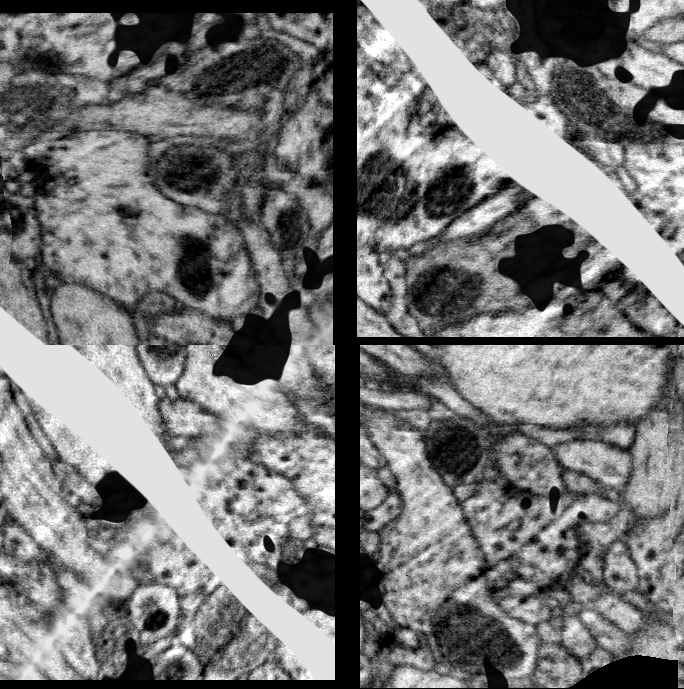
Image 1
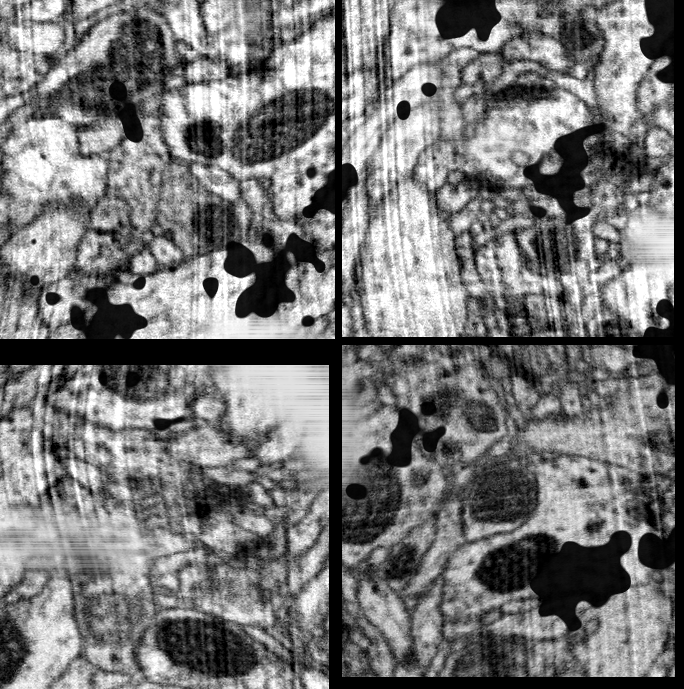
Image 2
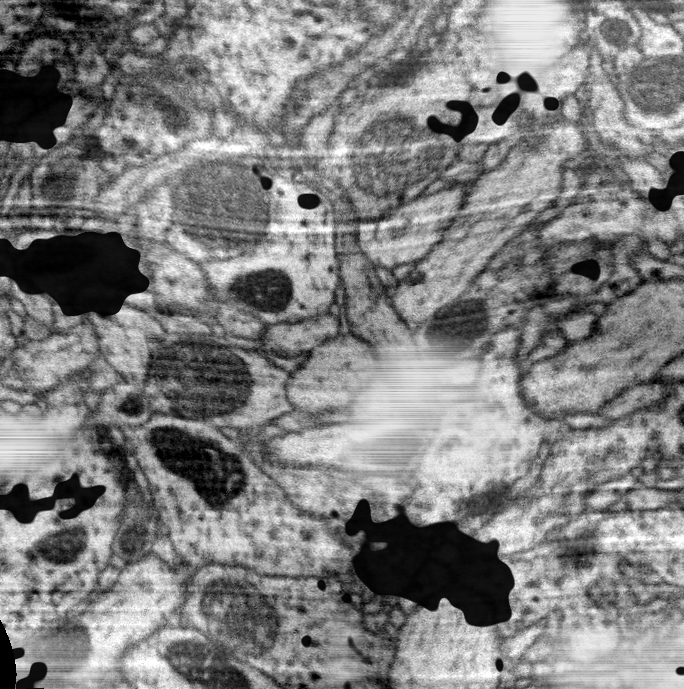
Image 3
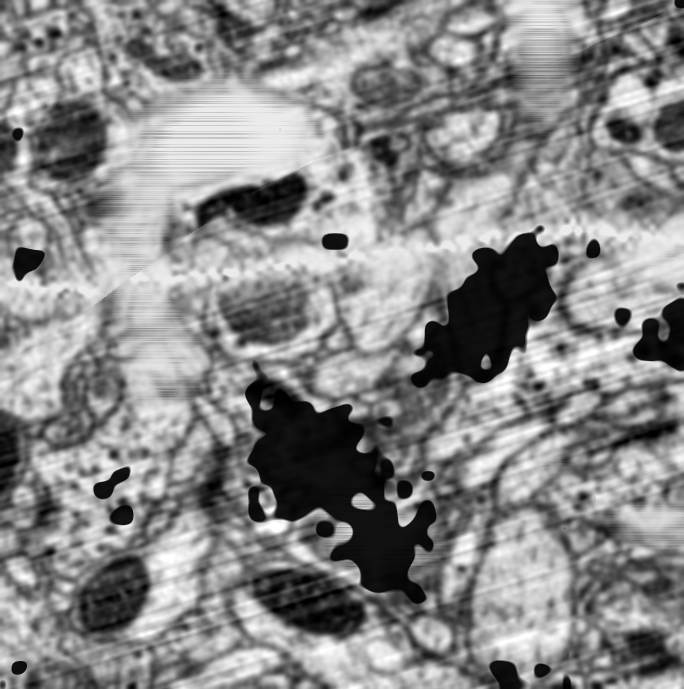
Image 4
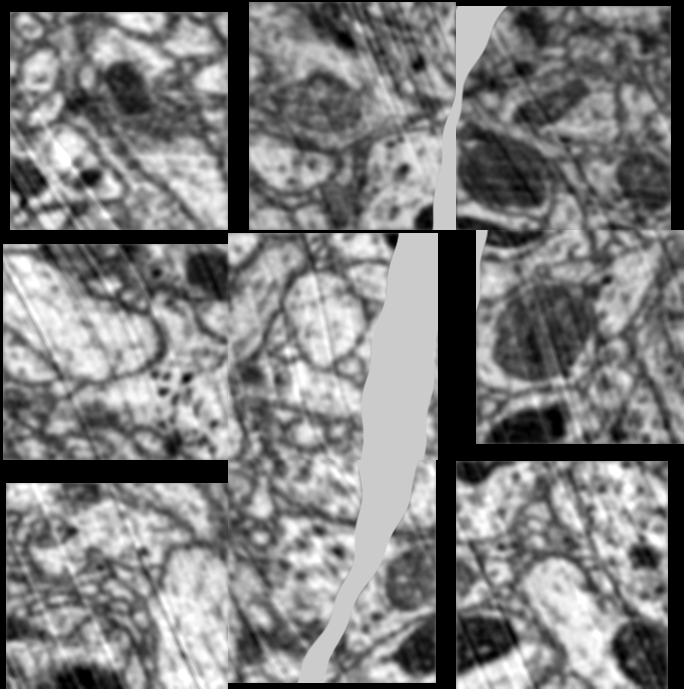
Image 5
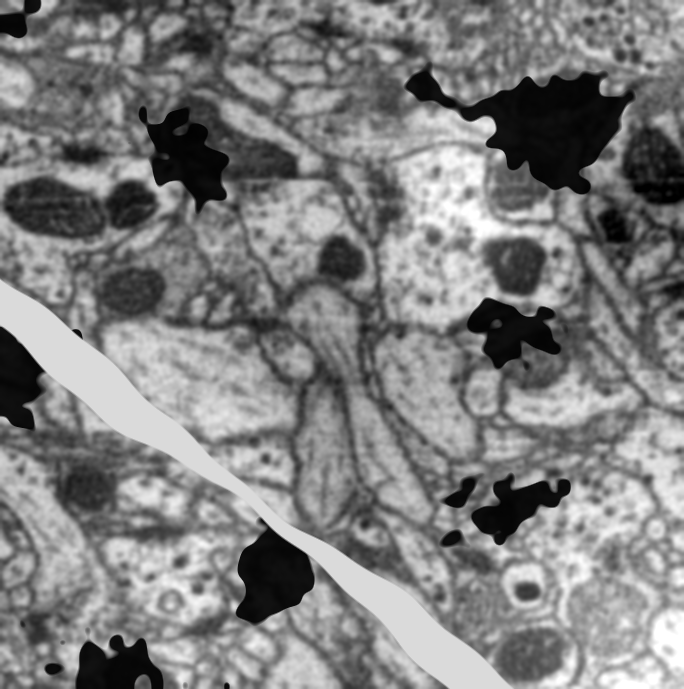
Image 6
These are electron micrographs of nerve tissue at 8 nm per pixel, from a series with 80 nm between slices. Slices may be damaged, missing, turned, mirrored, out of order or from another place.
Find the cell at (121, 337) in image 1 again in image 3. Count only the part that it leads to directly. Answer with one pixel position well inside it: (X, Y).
(334, 370)

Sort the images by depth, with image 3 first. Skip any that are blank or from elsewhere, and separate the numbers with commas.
3, 5, 4, 2, 6, 1

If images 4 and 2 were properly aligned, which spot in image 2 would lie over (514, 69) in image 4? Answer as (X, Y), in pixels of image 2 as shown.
(114, 57)

